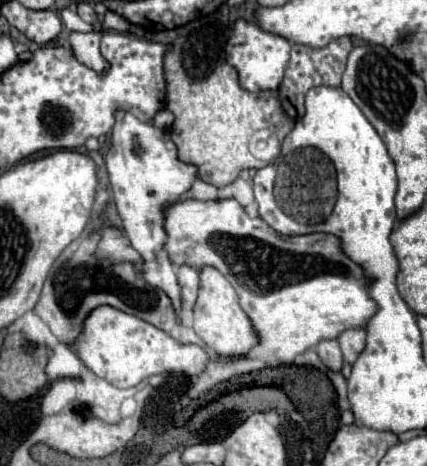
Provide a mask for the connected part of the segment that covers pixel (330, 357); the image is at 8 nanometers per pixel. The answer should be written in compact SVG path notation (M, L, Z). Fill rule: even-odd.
M322 341L318 347L316 347L322 363L330 369L330 371L340 371L342 369L342 351L340 351L340 345L338 341Z

